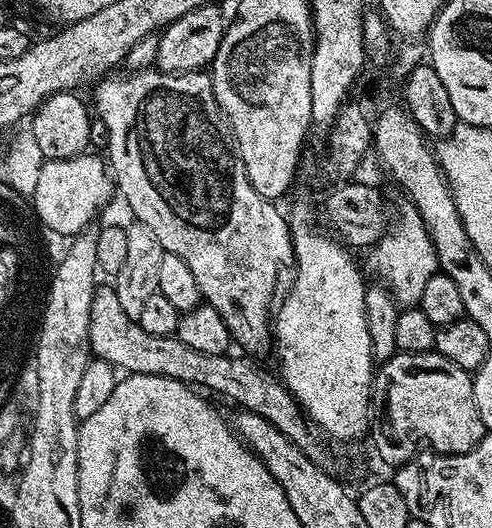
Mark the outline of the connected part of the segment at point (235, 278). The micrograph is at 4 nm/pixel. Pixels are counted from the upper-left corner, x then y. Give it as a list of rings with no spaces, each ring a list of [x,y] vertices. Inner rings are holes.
[[[150,69],[146,71],[134,71],[132,73],[122,73],[123,75],[114,74],[112,77],[105,77],[96,84],[97,87],[97,111],[101,114],[101,123],[105,126],[105,131],[109,134],[109,155],[107,154],[107,163],[111,168],[111,174],[115,180],[116,190],[119,195],[125,198],[125,203],[127,206],[133,210],[132,218],[136,222],[147,225],[147,229],[151,229],[151,233],[155,233],[155,237],[159,241],[159,245],[168,254],[174,255],[175,257],[183,257],[183,261],[187,261],[187,266],[191,268],[191,273],[195,273],[195,281],[199,281],[199,289],[201,290],[202,300],[208,306],[215,309],[215,313],[219,313],[219,317],[223,317],[223,321],[227,325],[229,330],[229,338],[234,344],[237,343],[242,347],[244,354],[249,357],[257,357],[253,355],[265,355],[271,351],[271,308],[274,306],[275,299],[273,301],[273,294],[277,291],[277,278],[281,275],[281,270],[285,266],[290,266],[293,263],[293,234],[289,232],[289,219],[286,216],[281,216],[281,211],[277,208],[278,204],[271,199],[264,199],[259,193],[255,193],[255,189],[251,185],[251,181],[247,177],[245,172],[245,166],[241,160],[241,156],[237,154],[237,148],[235,146],[235,140],[229,129],[229,122],[225,119],[225,114],[221,111],[221,106],[215,101],[215,93],[213,92],[213,81],[212,78],[204,70],[188,71],[185,74],[173,74],[171,72],[161,72],[156,69]]]

